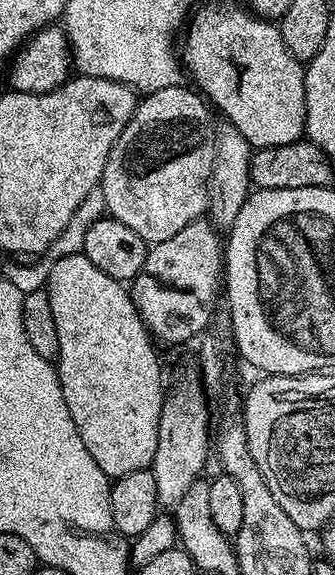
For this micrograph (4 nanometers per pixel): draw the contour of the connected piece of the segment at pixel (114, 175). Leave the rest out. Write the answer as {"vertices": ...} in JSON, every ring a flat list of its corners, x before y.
{"vertices":[[185,83,144,94,138,100,137,110,127,127,123,127,123,135,119,135,113,145,101,176,99,194,109,208,106,209,108,216,131,227,131,231,135,231,135,235,139,235,147,243,171,239,171,235,179,235,183,227,206,216,209,207,209,180,217,154,215,120,213,121,208,108,210,106,206,98]]}

